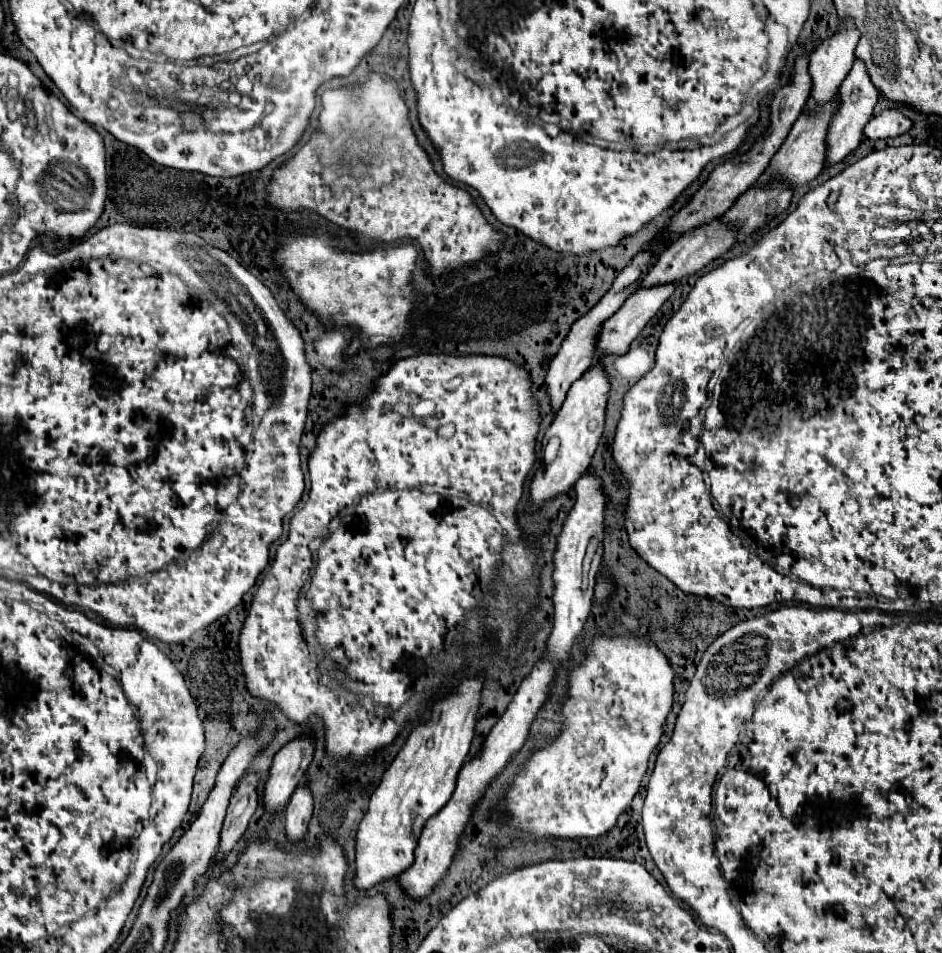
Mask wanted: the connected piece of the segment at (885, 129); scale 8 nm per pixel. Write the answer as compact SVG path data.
M886 110L880 116L872 118L866 128L864 128L864 138L866 140L884 140L884 138L896 138L904 132L908 132L912 122L900 114L898 110Z

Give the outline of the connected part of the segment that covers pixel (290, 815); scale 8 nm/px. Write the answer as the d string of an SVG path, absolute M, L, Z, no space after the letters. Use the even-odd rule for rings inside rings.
M298 786L286 806L286 834L290 840L300 840L306 834L308 822L312 818L312 808L314 798L310 788Z

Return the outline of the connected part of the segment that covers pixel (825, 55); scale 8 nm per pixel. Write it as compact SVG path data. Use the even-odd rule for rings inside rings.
M846 20L846 24L842 24L842 28L830 40L822 42L810 56L810 96L816 106L824 106L826 102L834 100L840 84L844 82L844 76L848 76L848 68L852 68L856 44L858 30Z

